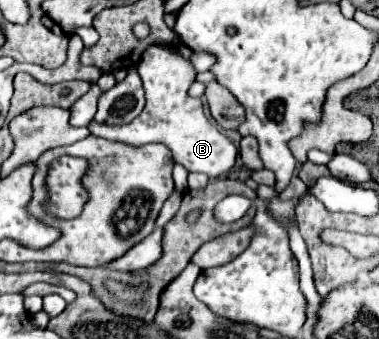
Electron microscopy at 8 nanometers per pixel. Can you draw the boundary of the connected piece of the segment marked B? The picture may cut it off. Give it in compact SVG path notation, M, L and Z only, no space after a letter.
M150 45L150 49L142 53L142 61L138 63L138 75L146 91L146 107L140 117L126 125L102 125L98 121L92 121L88 129L98 137L134 147L146 143L164 143L172 151L174 161L180 163L186 171L206 173L210 179L214 179L234 167L238 151L236 145L208 121L202 101L188 95L190 85L196 81L196 69L190 61L178 59L180 57L169 48Z

